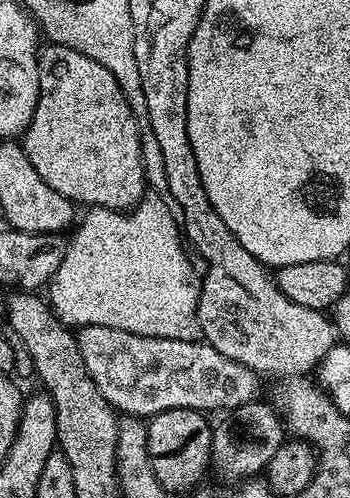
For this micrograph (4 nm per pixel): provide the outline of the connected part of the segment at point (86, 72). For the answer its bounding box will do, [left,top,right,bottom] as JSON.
[20,43,148,210]

